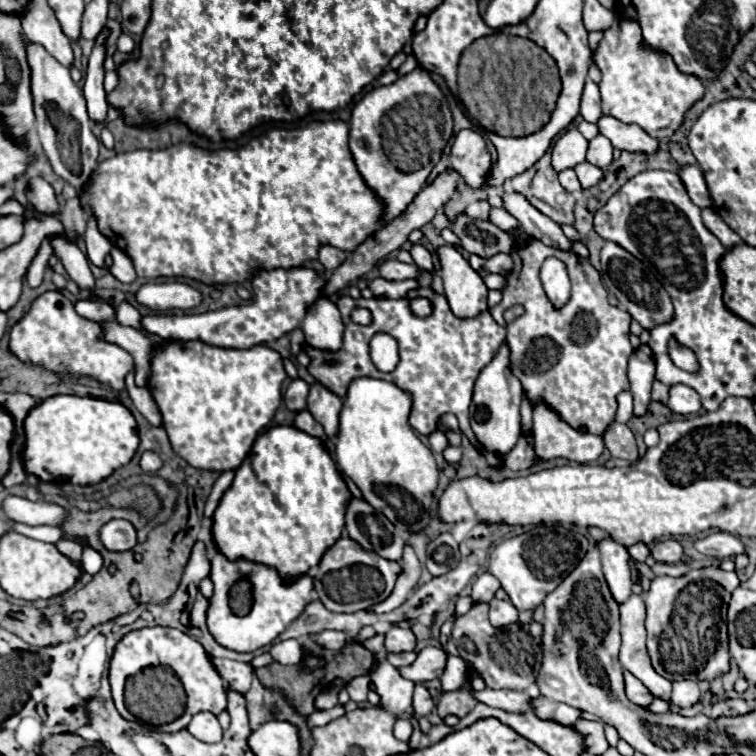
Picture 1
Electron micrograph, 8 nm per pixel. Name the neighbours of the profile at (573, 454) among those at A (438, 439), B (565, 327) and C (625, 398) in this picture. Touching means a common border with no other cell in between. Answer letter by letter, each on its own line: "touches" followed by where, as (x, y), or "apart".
A: apart
B: touches (557, 413)
C: apart

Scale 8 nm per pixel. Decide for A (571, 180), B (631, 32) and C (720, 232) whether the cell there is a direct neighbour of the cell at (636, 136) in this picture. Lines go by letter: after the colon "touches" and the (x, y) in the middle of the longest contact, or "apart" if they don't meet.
A: apart
B: touches (627, 123)
C: apart

